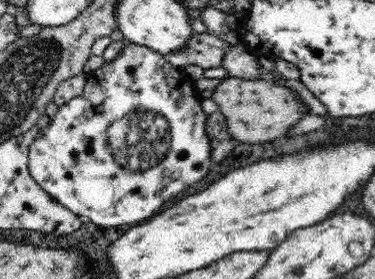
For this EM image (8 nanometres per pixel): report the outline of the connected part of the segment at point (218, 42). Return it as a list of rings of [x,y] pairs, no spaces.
[[[196,33],[183,51],[170,53],[166,59],[176,68],[184,68],[189,64],[205,69],[220,68],[228,49],[229,43],[220,39],[219,35]]]

